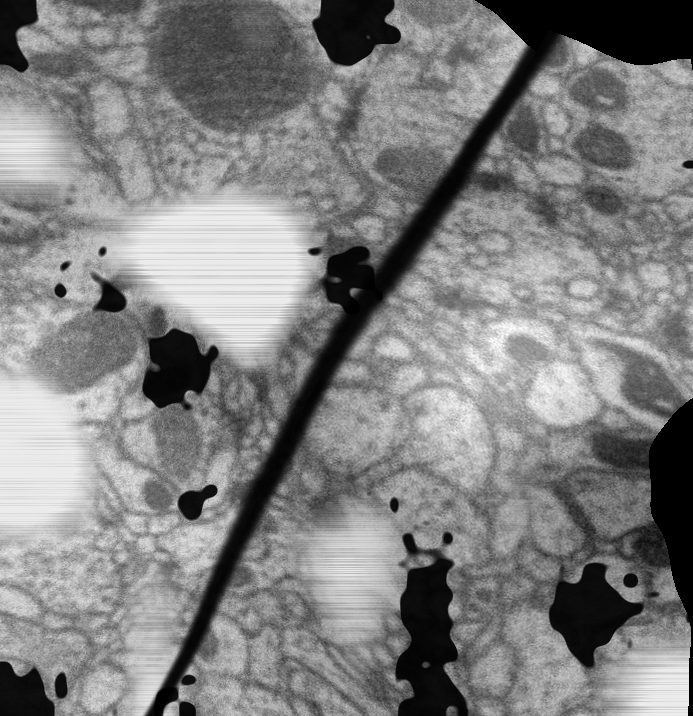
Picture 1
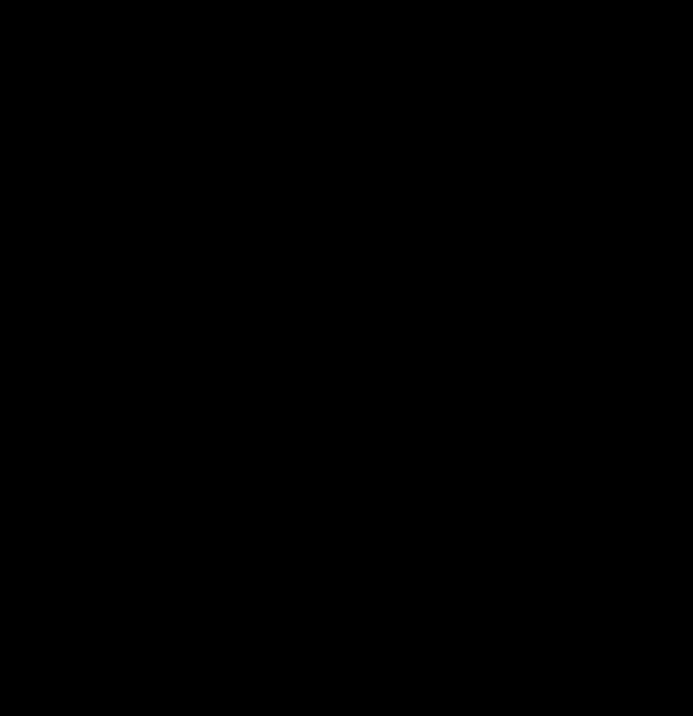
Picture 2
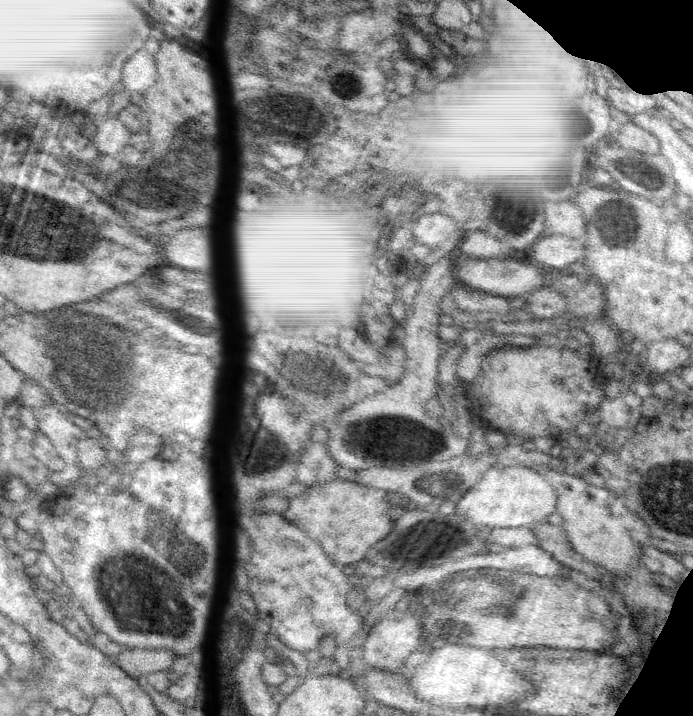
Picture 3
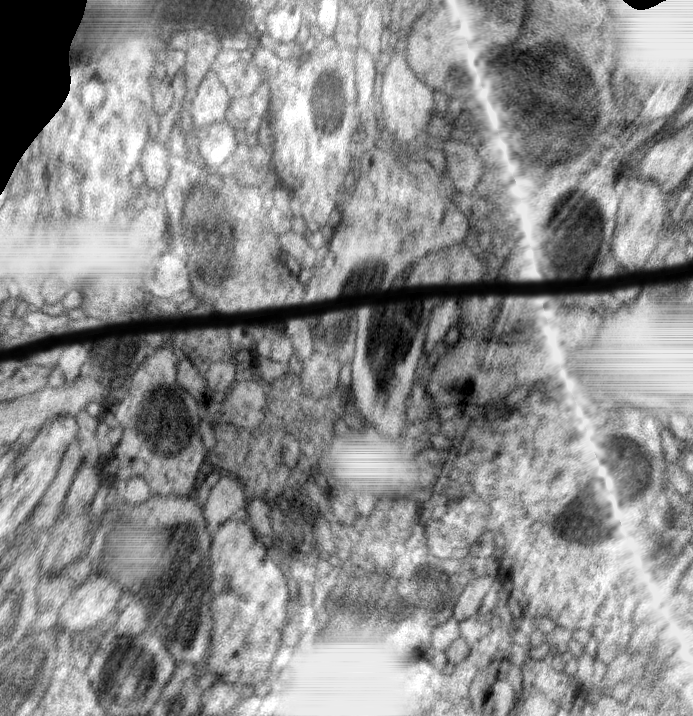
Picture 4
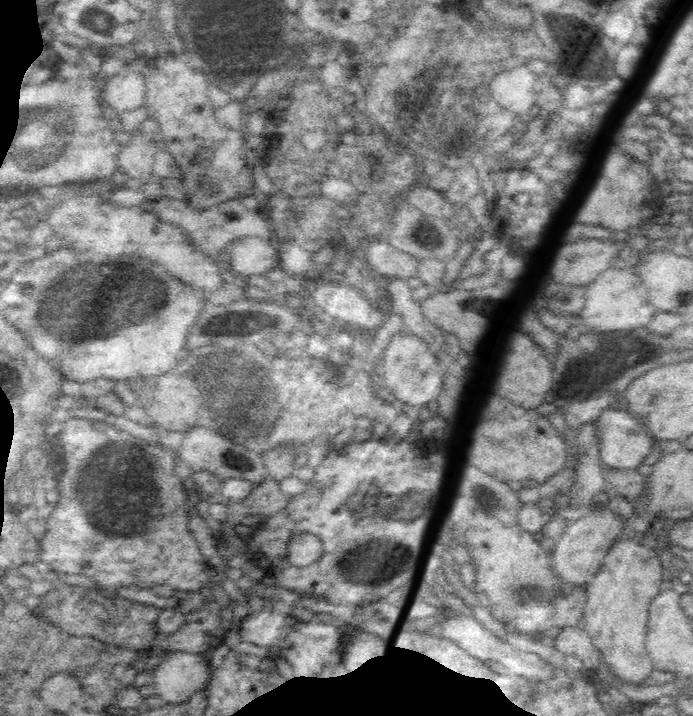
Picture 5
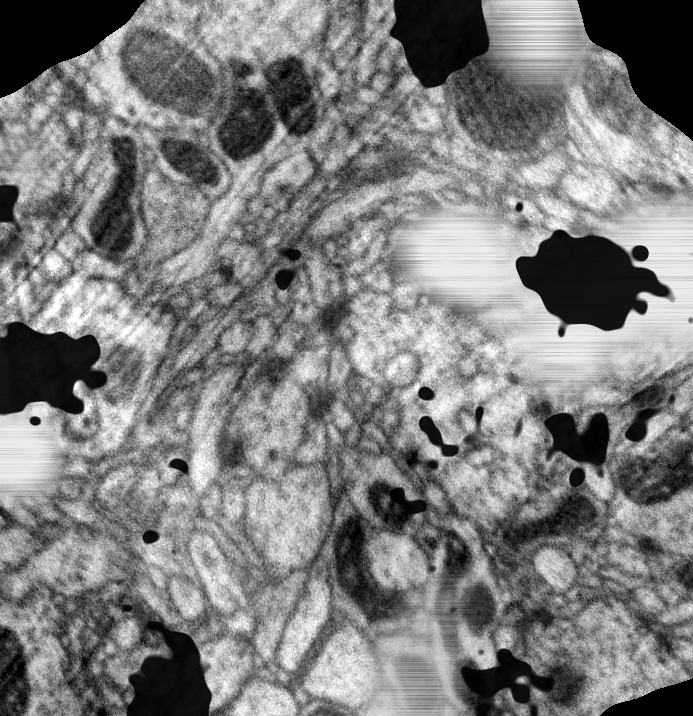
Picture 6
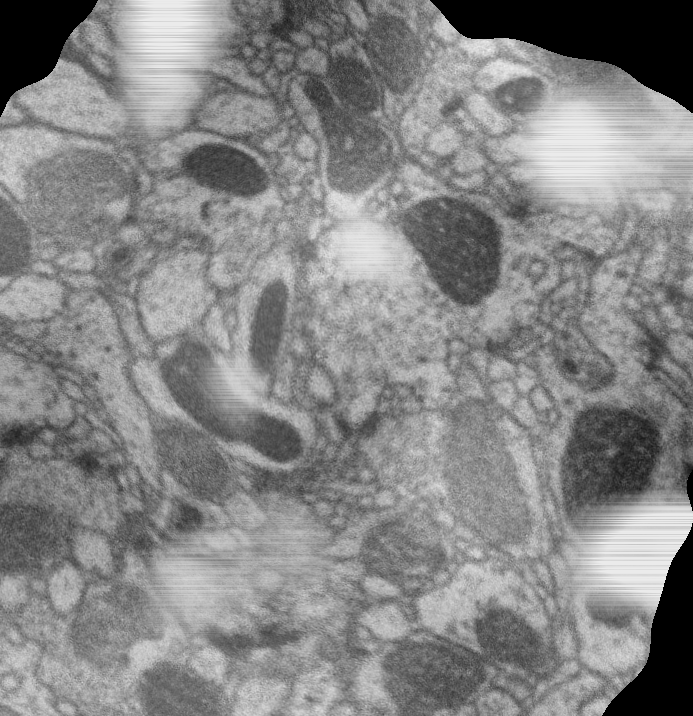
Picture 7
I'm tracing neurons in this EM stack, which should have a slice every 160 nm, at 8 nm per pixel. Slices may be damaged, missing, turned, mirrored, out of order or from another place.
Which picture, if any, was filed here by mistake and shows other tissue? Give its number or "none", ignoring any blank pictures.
none

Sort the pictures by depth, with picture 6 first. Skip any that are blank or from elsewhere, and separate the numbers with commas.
6, 1, 5, 3, 7, 4

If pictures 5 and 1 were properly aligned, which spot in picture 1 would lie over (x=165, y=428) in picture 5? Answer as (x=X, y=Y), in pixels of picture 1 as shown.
(x=114, y=466)

